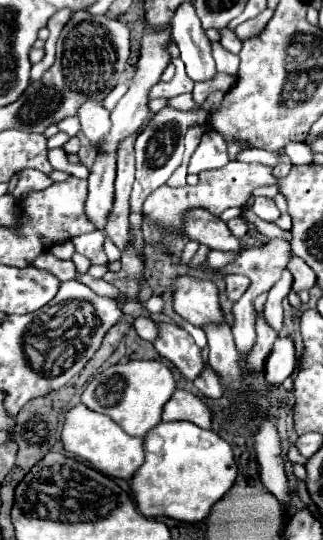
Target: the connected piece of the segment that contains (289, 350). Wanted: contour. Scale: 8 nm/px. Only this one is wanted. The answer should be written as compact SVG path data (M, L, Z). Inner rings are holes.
M278 337L266 363L264 363L264 373L266 381L270 385L280 385L286 377L292 375L296 367L296 347L294 347L294 337Z

